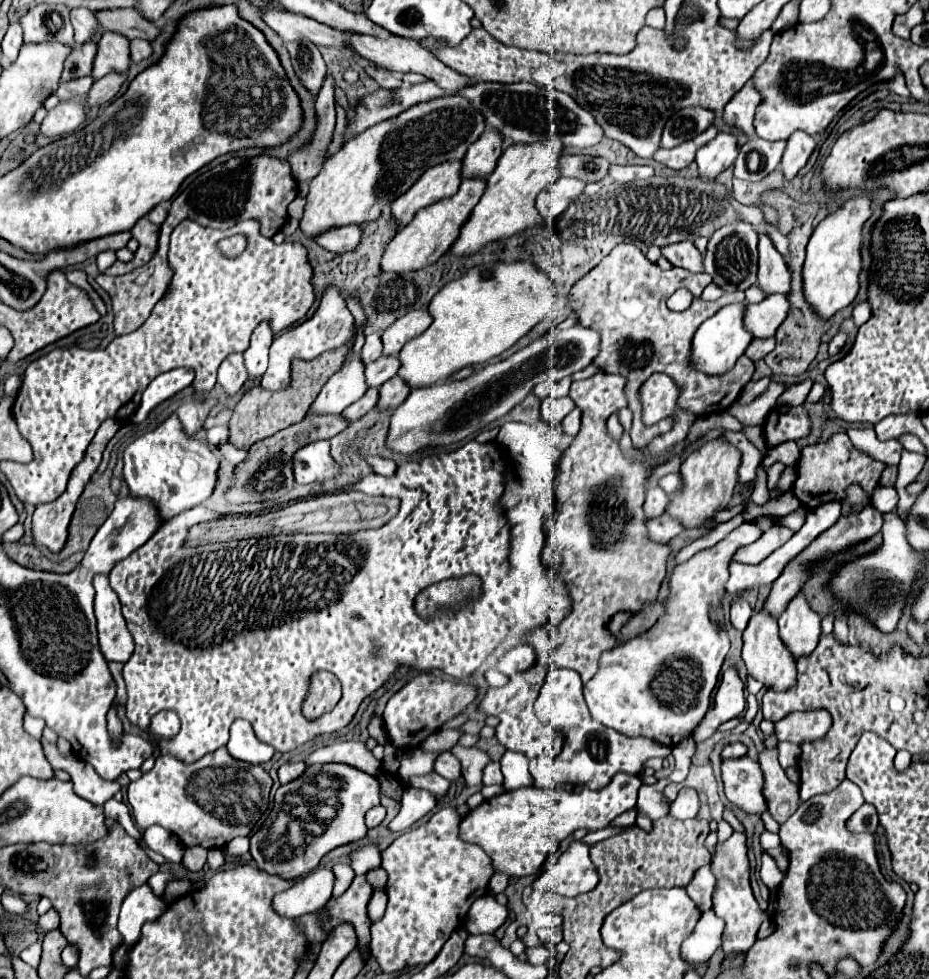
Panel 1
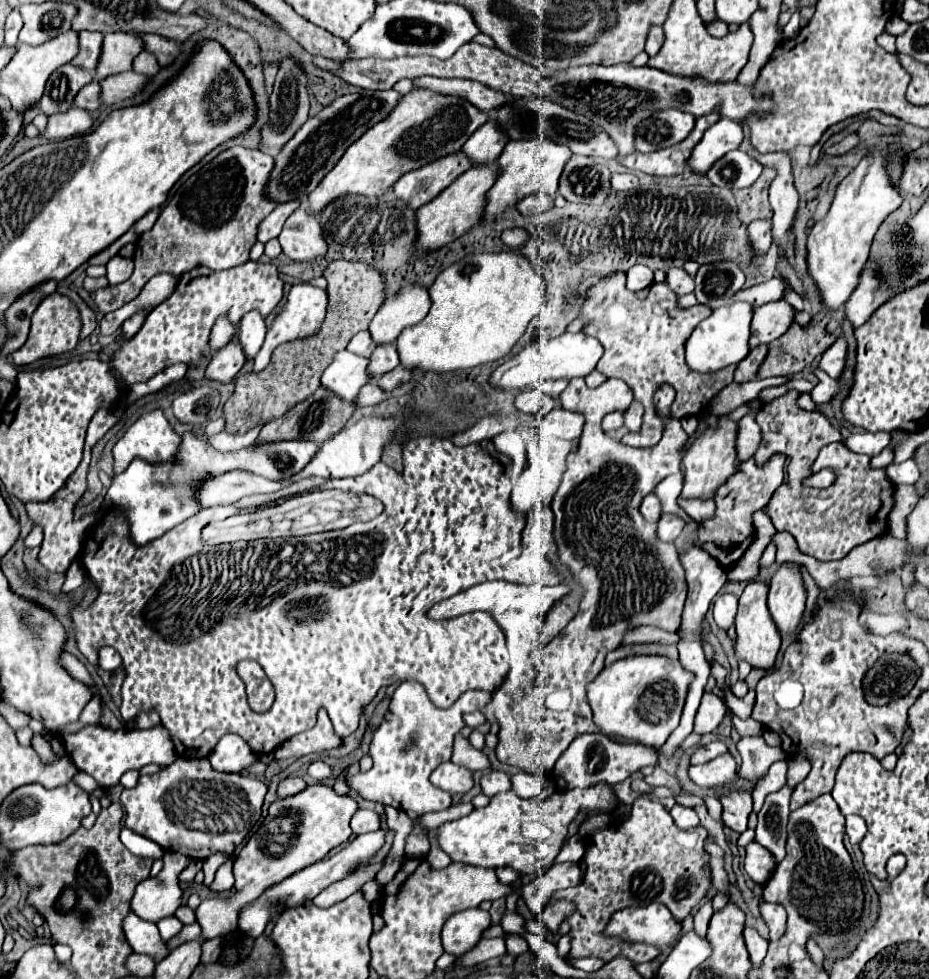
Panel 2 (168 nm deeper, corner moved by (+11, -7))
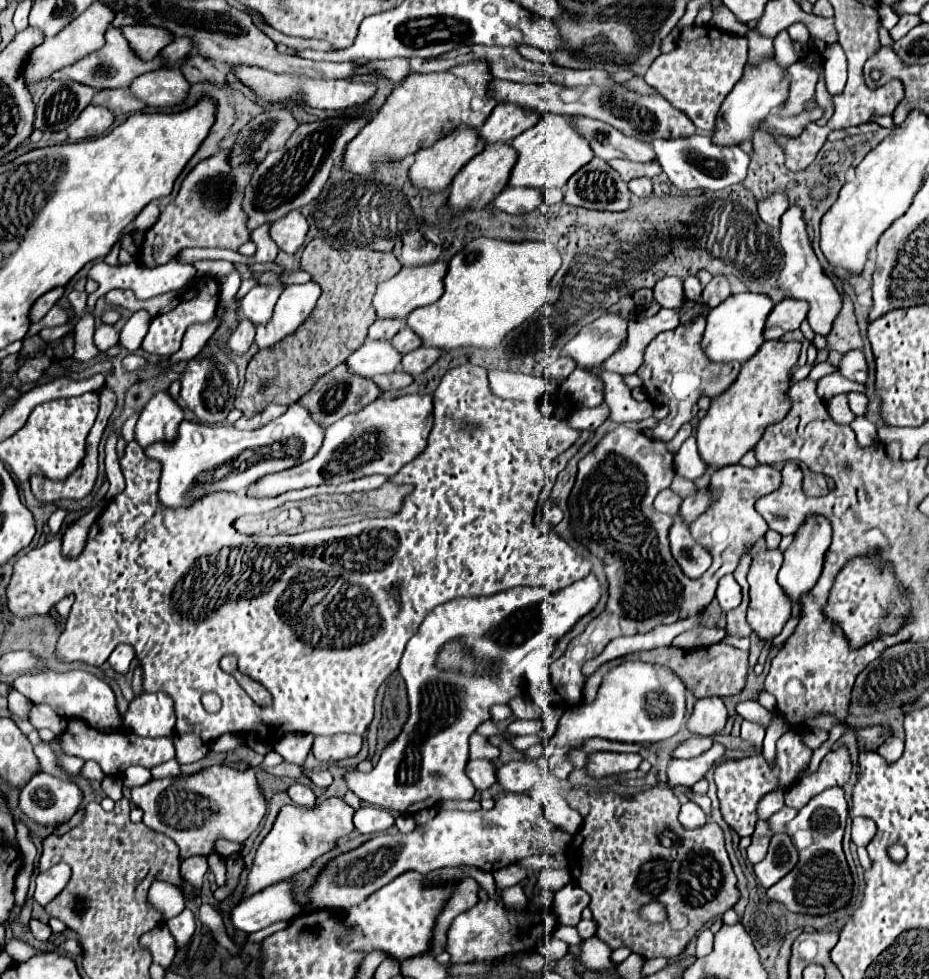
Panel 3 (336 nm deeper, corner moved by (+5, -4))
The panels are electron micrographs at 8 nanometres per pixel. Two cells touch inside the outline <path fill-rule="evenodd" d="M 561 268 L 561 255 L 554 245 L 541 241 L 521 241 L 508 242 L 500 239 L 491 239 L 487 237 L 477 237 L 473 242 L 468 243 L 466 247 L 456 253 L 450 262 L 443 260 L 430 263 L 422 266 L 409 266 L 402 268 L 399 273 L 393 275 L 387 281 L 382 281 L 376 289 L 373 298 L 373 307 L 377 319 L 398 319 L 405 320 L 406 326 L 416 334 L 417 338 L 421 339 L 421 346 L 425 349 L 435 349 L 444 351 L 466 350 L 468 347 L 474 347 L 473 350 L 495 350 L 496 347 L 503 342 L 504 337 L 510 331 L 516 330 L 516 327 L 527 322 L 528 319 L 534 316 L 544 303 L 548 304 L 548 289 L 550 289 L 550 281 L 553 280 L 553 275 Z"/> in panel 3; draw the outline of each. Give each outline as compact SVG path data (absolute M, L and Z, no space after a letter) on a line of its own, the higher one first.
M477 237L473 242L468 243L466 247L456 253L450 262L447 262L448 269L443 279L444 292L436 303L427 305L426 307L418 308L412 311L405 319L406 326L416 334L417 338L421 339L421 346L425 349L435 349L444 351L466 350L468 347L474 347L473 350L495 350L496 347L503 342L504 337L510 331L516 330L516 327L527 322L528 319L534 316L544 303L548 304L548 289L550 289L550 281L553 280L553 275L561 268L561 255L554 245L541 241L521 241L521 242L508 242L500 239L491 239L487 237Z
M439 260L429 265L404 267L392 278L382 281L373 298L377 319L405 320L415 309L436 303L444 292L443 279L447 269L447 262Z

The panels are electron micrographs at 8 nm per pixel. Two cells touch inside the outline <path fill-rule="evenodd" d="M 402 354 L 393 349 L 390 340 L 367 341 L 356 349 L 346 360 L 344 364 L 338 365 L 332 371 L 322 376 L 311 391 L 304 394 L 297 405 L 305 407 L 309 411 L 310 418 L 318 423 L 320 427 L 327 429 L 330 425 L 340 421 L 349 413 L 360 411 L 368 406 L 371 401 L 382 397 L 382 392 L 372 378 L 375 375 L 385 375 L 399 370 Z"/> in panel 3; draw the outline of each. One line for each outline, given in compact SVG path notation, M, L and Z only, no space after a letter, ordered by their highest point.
M390 340L367 341L356 349L344 364L349 374L370 379L399 370L402 354L393 349Z
M340 364L322 376L316 382L315 387L312 387L311 391L308 391L300 400L296 401L296 404L305 407L309 411L310 418L320 427L327 429L349 413L364 409L371 401L375 401L382 395L380 388L372 380L351 375L348 373L345 364Z

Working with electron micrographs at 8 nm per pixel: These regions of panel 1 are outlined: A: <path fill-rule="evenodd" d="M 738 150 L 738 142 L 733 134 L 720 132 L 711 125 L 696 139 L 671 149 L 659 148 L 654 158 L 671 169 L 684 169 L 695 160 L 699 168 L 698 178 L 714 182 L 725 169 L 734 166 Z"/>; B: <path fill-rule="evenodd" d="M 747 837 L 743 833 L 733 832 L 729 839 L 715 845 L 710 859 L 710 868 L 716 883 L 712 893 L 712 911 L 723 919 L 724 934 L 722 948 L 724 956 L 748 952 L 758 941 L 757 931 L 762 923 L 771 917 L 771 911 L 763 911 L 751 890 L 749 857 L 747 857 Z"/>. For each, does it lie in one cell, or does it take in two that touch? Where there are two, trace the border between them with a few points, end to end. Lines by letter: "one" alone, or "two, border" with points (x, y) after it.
A: two, border (719, 131), (696, 151), (695, 159)
B: one

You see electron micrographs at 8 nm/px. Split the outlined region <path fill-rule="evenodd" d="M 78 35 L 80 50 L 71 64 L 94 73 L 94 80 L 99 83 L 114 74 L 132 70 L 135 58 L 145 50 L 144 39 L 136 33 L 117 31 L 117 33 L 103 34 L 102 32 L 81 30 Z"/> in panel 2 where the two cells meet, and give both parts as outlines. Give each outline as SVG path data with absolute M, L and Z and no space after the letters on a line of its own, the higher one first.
M81 30L78 32L80 50L71 64L94 73L102 54L104 35L102 32Z
M121 31L106 33L94 80L100 83L109 76L132 70L135 58L144 50L145 42L139 34Z

